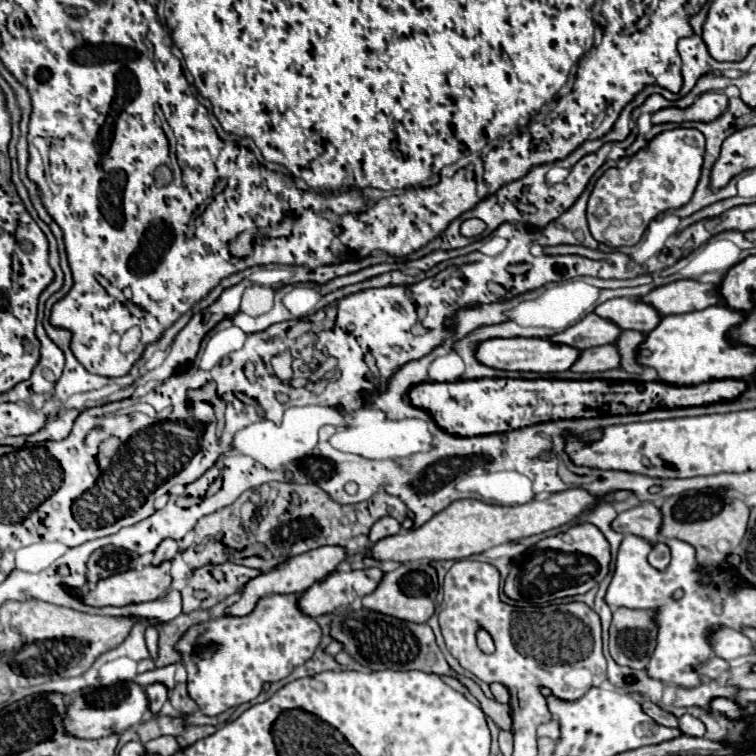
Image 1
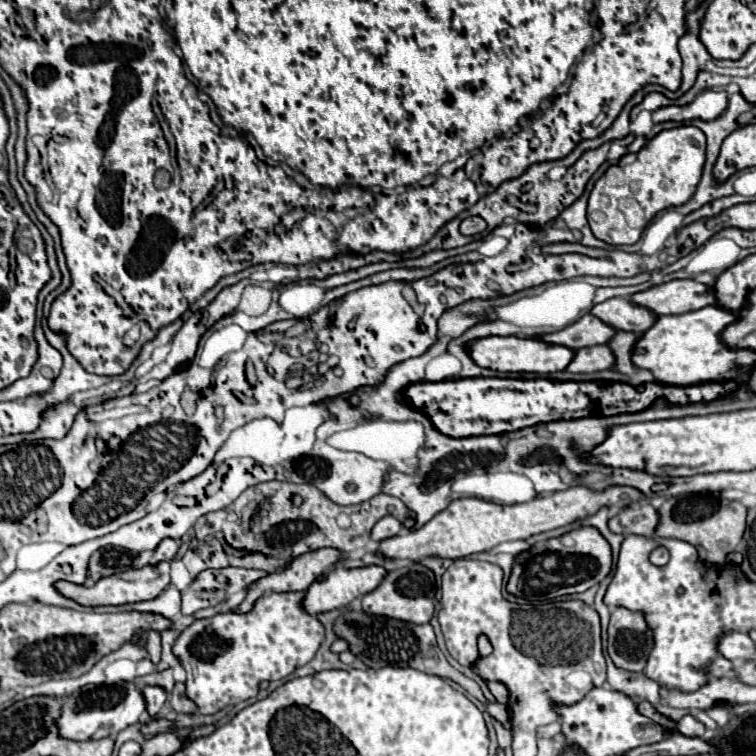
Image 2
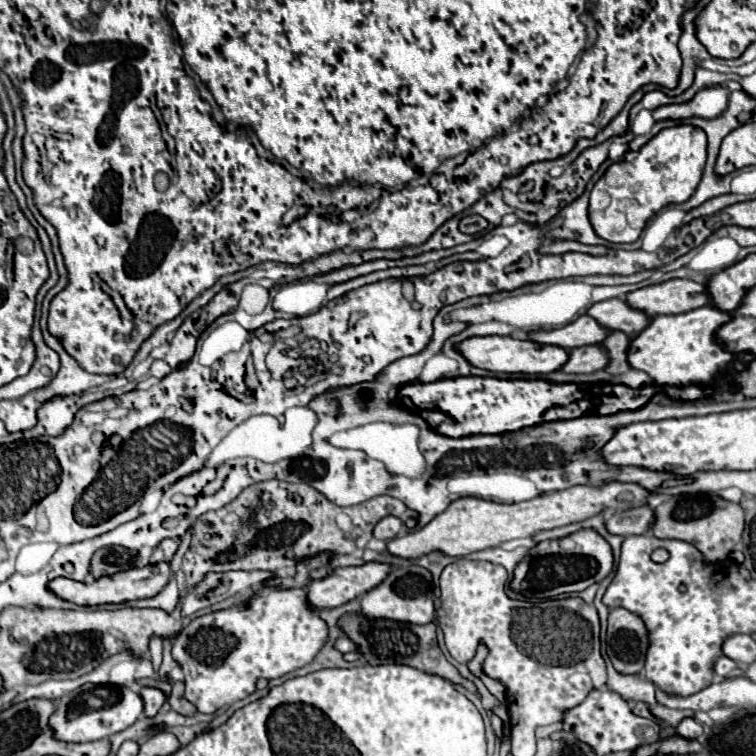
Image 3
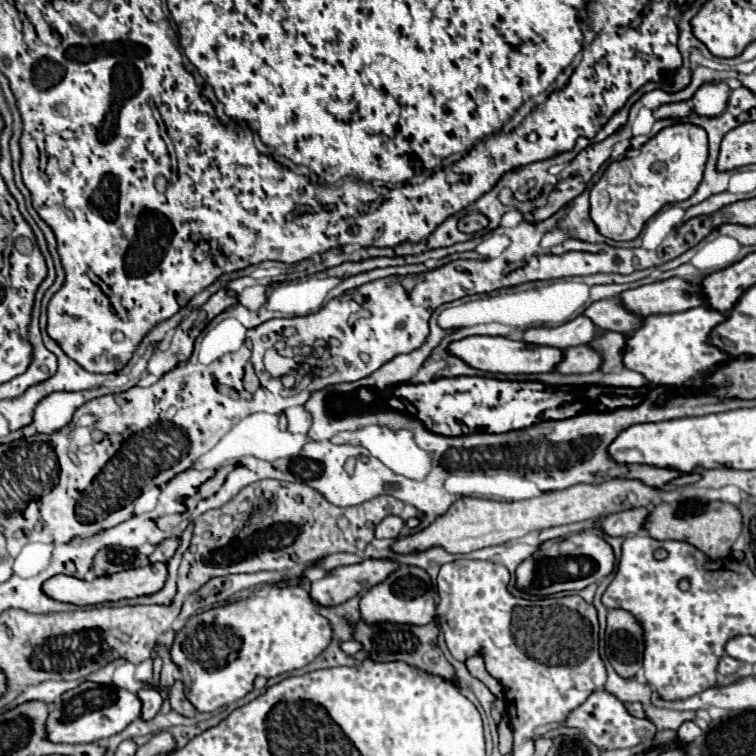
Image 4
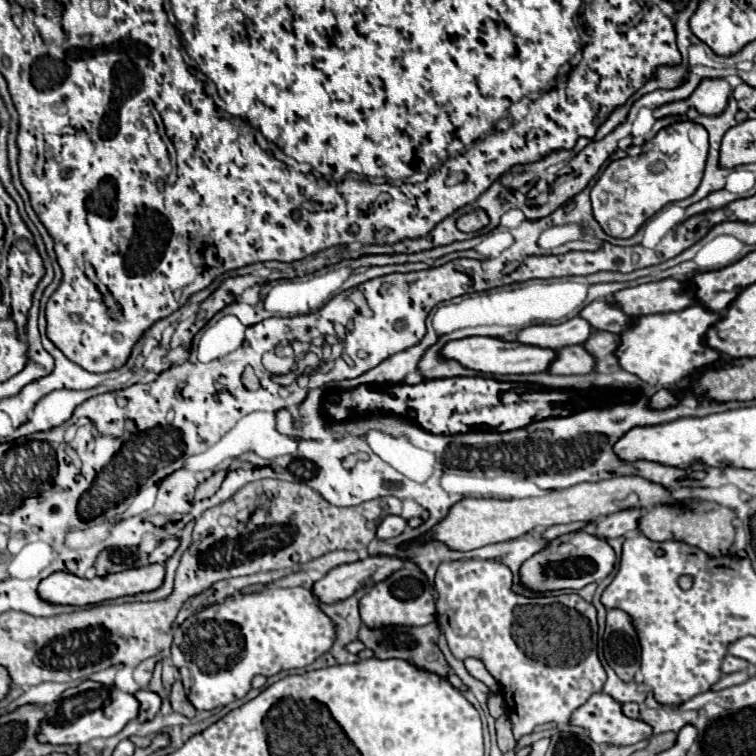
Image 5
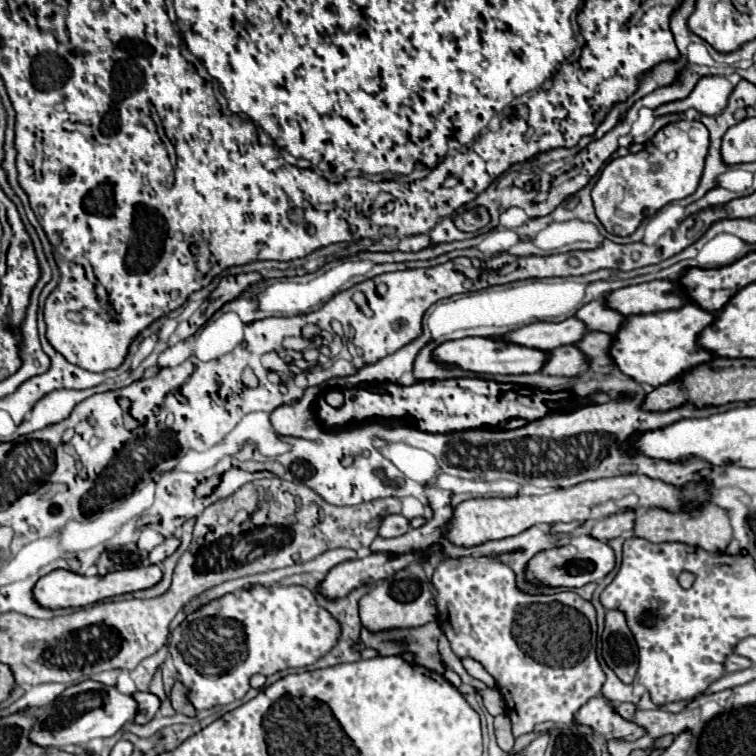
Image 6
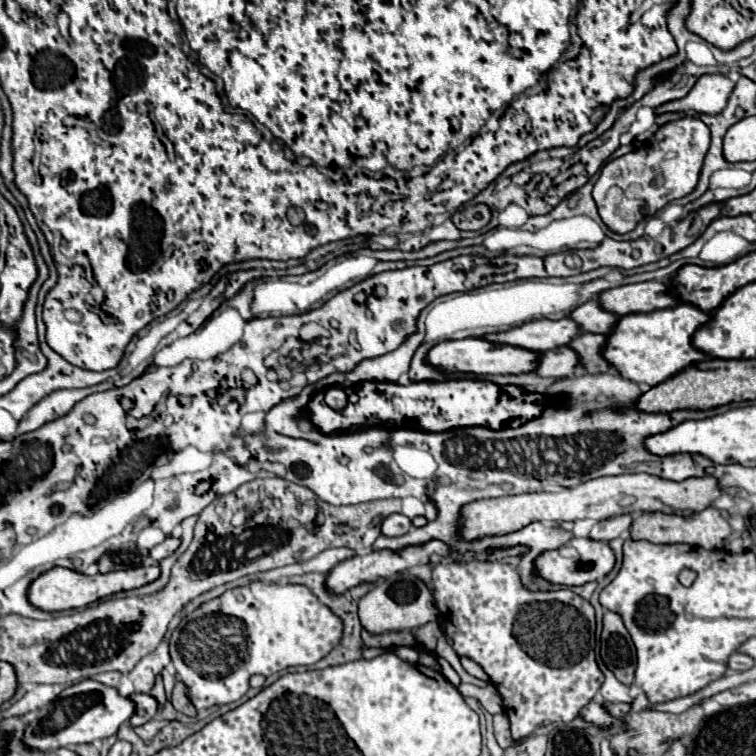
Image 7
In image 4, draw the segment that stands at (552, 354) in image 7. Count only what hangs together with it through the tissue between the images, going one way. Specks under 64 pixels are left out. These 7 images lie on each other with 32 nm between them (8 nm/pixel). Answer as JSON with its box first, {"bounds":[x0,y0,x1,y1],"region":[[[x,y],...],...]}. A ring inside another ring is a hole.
{"bounds":[554,346,602,374],"region":[[[572,346],[562,350],[562,360],[554,366],[558,374],[588,374],[598,370],[602,358],[590,346]]]}

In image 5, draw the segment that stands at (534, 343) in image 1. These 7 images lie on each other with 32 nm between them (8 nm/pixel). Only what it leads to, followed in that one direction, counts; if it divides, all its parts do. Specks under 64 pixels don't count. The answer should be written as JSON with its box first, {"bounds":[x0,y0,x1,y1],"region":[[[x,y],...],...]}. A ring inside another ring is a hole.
{"bounds":[440,336,556,374],"region":[[[472,336],[462,340],[446,342],[440,350],[444,360],[456,360],[464,368],[482,372],[482,374],[532,374],[532,372],[544,372],[548,368],[548,360],[556,356],[554,350],[548,348],[528,348],[524,344],[508,342],[502,338],[490,338],[490,336]]]}

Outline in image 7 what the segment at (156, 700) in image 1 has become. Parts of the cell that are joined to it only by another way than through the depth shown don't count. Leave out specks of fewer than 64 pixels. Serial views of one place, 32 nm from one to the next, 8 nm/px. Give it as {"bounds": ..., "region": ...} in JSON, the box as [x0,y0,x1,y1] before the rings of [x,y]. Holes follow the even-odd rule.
{"bounds":[130,694,158,726],"region":[[[132,694],[130,700],[136,706],[136,710],[134,710],[132,718],[130,718],[132,720],[130,726],[142,726],[142,724],[146,724],[148,720],[152,720],[156,716],[158,702],[150,694],[148,696],[144,696],[144,694]]]}

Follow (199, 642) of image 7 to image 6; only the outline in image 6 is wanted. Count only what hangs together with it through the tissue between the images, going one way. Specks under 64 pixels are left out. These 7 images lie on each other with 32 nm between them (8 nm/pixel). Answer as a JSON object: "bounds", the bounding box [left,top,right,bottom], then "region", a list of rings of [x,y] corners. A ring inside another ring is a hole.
{"bounds":[170,586,340,710],"region":[[[262,586],[228,592],[184,618],[170,636],[170,656],[196,710],[230,704],[250,690],[250,676],[314,664],[340,638],[338,620],[304,586]]]}

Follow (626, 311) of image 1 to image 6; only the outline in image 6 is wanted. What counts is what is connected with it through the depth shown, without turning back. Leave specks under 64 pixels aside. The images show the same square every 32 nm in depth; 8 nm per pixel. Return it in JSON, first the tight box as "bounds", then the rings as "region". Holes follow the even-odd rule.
{"bounds":[574,300,624,334],"region":[[[592,300],[584,304],[574,316],[580,322],[584,322],[588,330],[606,332],[606,334],[616,332],[616,328],[620,328],[620,320],[624,320],[624,316],[620,316],[616,310],[610,310],[604,304],[604,300]]]}

